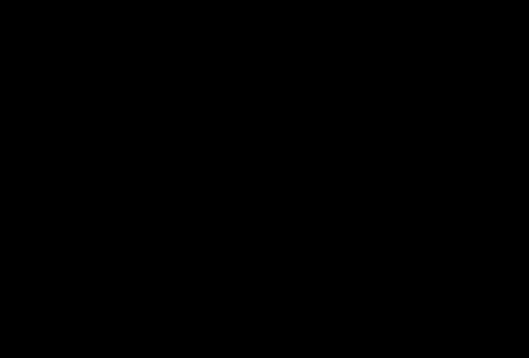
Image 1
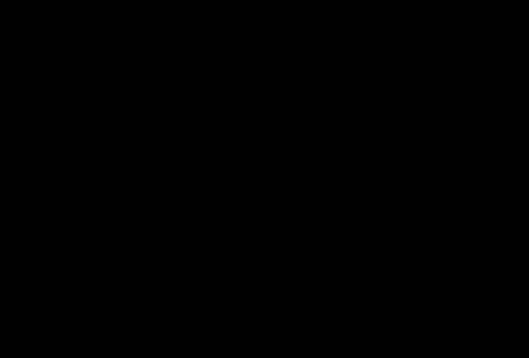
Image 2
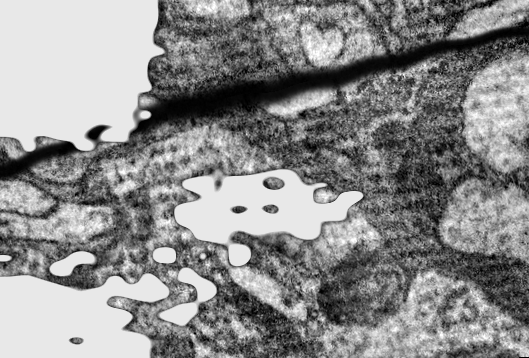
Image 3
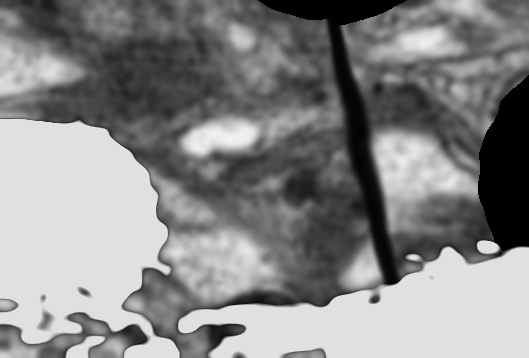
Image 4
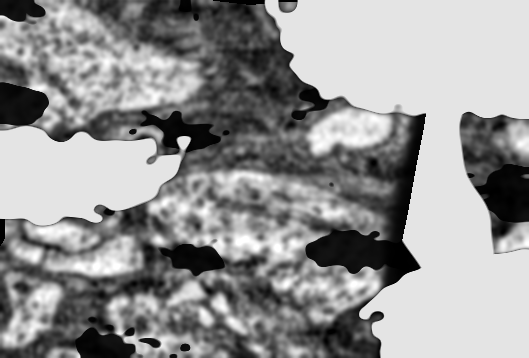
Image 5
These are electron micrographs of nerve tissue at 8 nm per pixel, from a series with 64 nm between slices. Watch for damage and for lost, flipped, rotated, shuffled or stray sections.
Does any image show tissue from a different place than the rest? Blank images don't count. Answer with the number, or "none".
none

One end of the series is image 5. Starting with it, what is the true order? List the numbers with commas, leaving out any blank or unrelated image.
5, 4, 3

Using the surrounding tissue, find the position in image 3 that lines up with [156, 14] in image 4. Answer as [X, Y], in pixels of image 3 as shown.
[239, 39]

